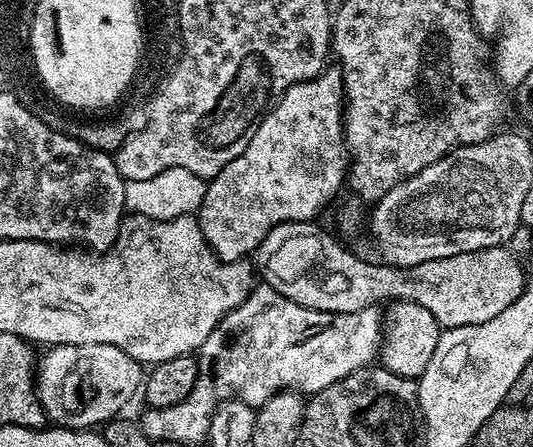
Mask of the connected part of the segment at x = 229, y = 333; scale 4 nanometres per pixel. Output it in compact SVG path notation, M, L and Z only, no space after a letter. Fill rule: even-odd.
M263 282L252 287L251 293L232 312L225 314L225 318L221 318L221 322L213 330L213 334L209 334L209 337L211 338L211 376L231 376L231 380L227 380L227 384L271 384L271 380L279 380L279 384L283 384L283 380L291 380L291 384L299 384L296 392L314 394L333 386L333 382L337 382L341 378L362 372L374 361L371 359L379 356L379 346L383 338L383 317L380 309L375 306L356 312L322 312L321 310L306 309L305 306L299 306L295 302L289 301L288 298L282 297L277 290ZM295 376L311 376L311 380L295 380Z

